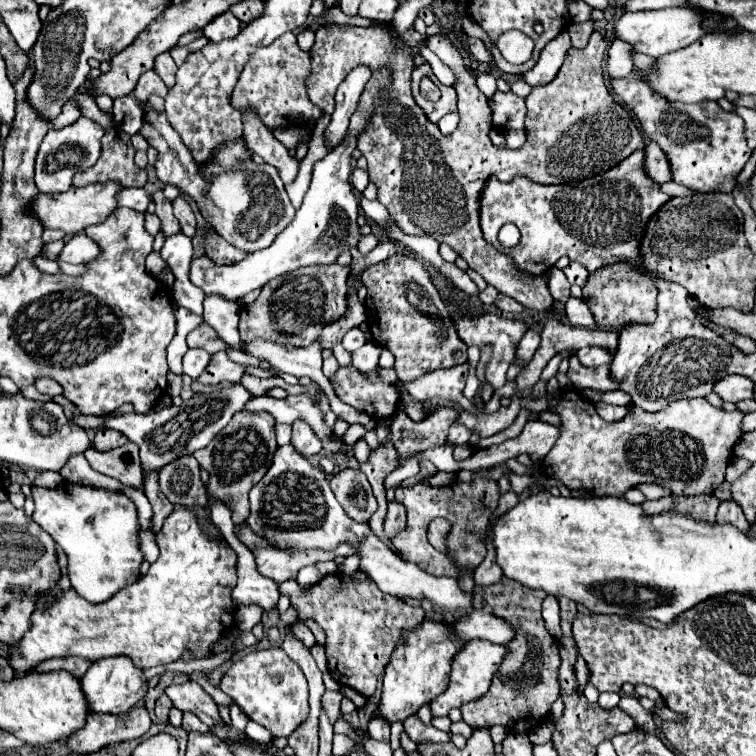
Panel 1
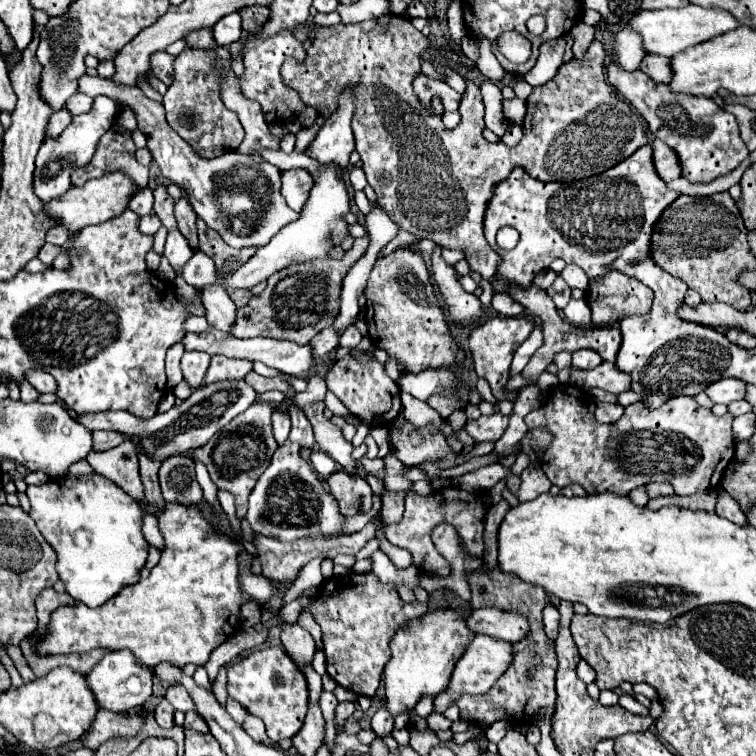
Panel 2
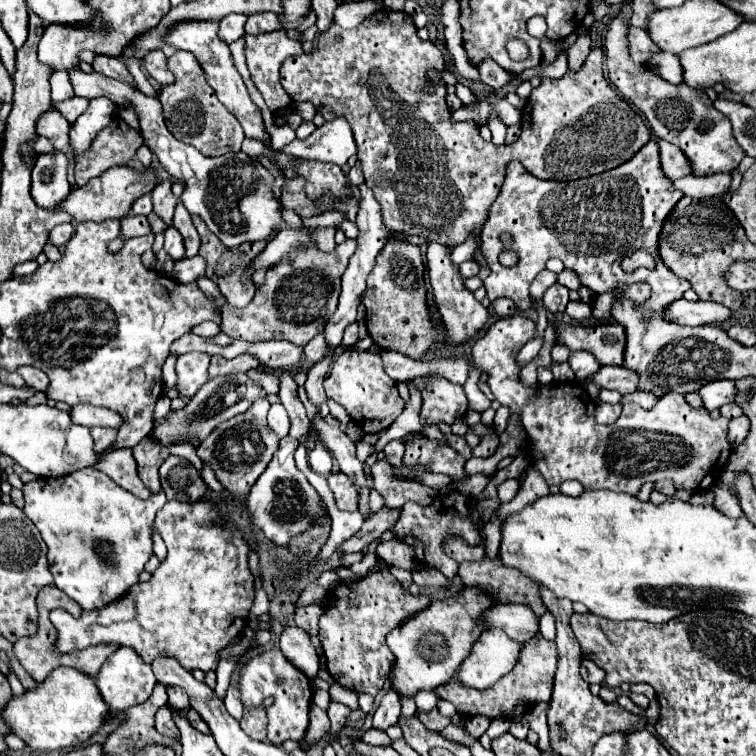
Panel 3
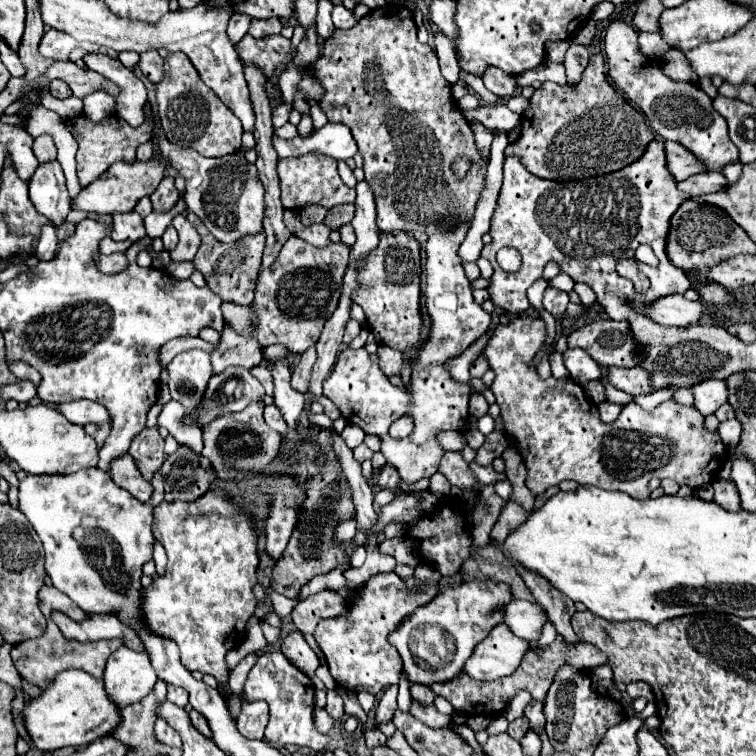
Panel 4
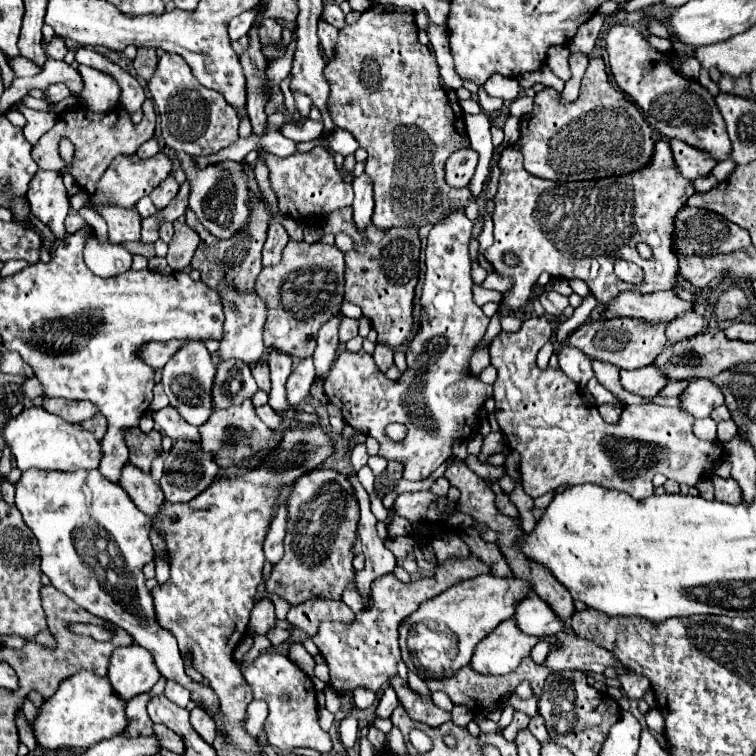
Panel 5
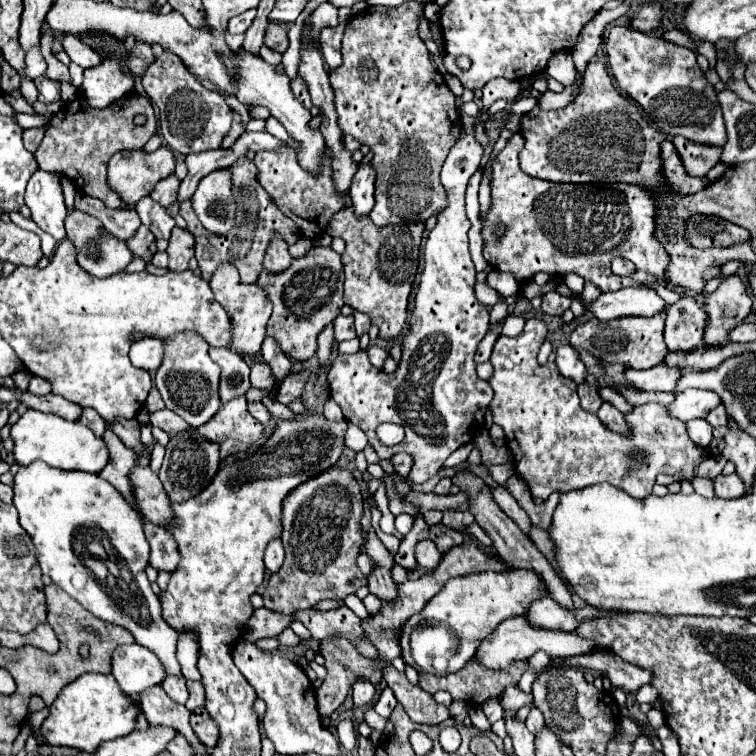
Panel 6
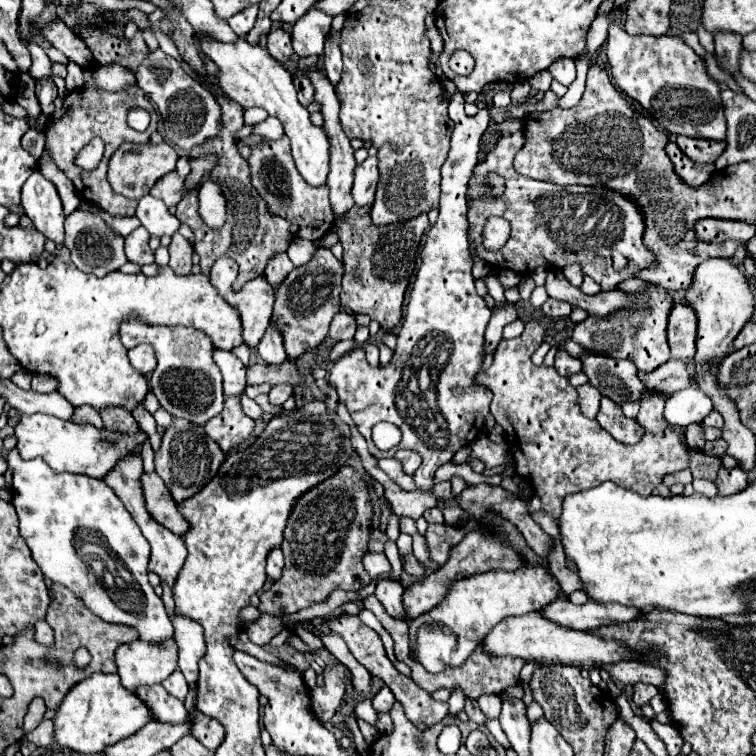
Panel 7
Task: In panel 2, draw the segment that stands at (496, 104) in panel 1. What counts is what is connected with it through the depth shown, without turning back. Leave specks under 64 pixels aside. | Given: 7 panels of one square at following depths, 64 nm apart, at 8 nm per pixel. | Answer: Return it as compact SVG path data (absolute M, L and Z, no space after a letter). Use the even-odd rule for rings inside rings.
M520 98L504 100L504 102L502 102L502 112L509 122L521 125L526 114L526 102L520 100Z

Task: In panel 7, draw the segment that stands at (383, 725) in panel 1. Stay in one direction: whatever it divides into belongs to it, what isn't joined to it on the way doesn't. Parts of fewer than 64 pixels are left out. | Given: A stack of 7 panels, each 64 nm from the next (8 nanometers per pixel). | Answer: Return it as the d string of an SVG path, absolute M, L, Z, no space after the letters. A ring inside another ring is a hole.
M382 686L382 688L372 696L372 706L374 706L376 712L388 712L388 710L392 708L394 700L396 700L394 694L392 694L386 686Z

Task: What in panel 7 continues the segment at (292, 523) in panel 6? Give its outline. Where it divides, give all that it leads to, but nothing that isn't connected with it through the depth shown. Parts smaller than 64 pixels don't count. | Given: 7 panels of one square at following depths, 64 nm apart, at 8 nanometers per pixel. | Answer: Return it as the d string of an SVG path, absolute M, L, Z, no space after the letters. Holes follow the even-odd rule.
M344 466L338 474L306 492L294 506L284 530L284 574L270 590L260 596L260 614L286 616L330 596L332 590L360 590L370 584L362 558L368 552L372 530L372 500L366 478L352 466Z

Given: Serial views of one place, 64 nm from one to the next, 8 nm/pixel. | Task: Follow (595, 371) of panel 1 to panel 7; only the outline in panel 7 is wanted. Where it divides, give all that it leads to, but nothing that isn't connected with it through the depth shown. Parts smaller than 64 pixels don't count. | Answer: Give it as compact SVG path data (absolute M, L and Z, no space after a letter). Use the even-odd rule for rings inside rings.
M668 360L654 372L640 372L640 380L650 388L660 388L662 392L678 392L692 386L692 374L688 372L686 362L682 360Z

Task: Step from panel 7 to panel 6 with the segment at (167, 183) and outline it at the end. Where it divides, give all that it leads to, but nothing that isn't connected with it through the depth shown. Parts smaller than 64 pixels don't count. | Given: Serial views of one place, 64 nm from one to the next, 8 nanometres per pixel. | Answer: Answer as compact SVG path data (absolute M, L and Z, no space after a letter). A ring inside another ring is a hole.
M170 174L170 176L166 176L164 180L160 180L160 182L156 184L156 188L152 190L150 196L152 196L156 202L160 202L162 206L170 206L170 204L174 204L176 198L178 198L178 186L180 186L180 180L178 180L174 174Z

